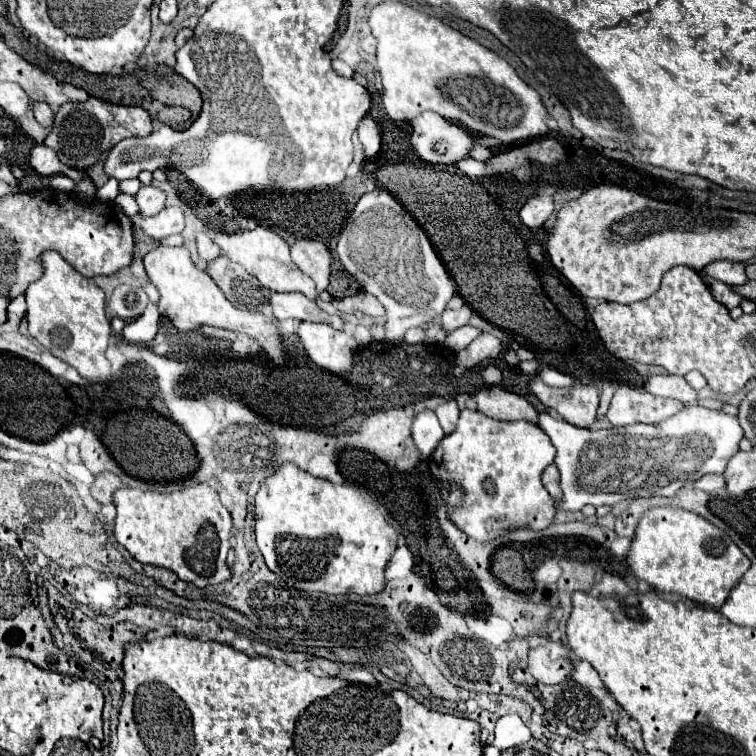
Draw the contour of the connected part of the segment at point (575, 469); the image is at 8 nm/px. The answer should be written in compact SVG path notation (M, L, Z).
M688 405L670 419L658 425L628 425L628 427L612 427L612 429L580 429L564 419L554 419L546 411L540 413L538 427L550 437L556 447L554 463L560 471L560 487L564 491L564 499L556 503L556 509L562 511L580 511L584 505L614 505L624 499L636 497L654 497L664 495L672 497L686 483L694 483L696 479L708 473L722 473L728 459L738 453L738 443L744 437L744 431L736 417L726 415L724 411L712 411L700 405Z

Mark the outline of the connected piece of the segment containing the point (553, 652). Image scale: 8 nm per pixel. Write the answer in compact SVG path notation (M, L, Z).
M548 641L544 647L530 649L530 673L544 685L558 685L572 679L572 653L562 645Z

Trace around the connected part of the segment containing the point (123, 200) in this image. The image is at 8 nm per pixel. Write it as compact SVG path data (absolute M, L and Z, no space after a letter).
M120 193L120 195L116 196L114 203L116 203L128 217L132 217L134 213L138 213L138 203L136 203L134 196Z

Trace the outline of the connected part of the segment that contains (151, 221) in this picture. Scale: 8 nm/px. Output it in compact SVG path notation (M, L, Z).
M166 207L156 217L144 217L138 213L136 217L132 217L132 223L134 229L142 229L154 239L162 239L184 229L184 213L180 207Z

